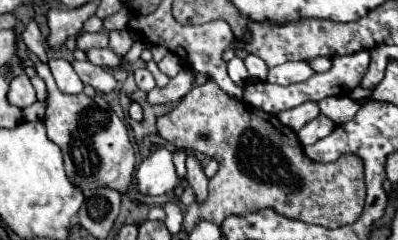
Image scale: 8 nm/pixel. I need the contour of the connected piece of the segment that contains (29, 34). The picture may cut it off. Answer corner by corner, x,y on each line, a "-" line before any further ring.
30,20
30,24
26,26
26,30
24,30
24,34
22,34
22,40
26,42
26,46
28,46
30,52
34,52
42,62
48,62
46,48
44,48
44,44
40,44
40,42
42,42
40,28
38,28
38,24
36,24
34,20

